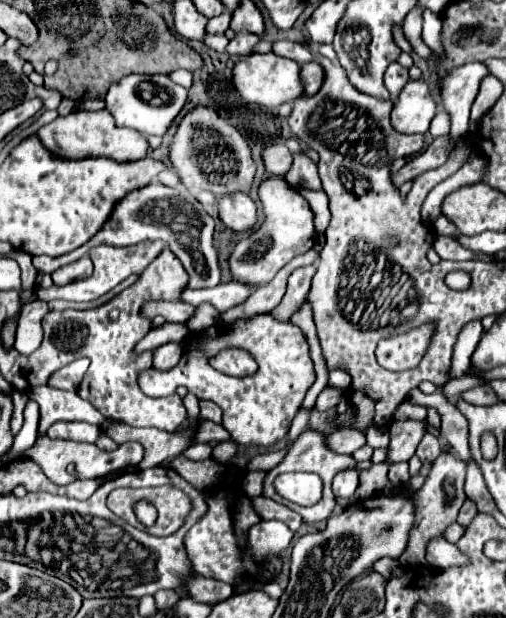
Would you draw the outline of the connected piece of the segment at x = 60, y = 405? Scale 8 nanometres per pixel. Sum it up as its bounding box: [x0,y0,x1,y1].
[29,386,103,434]

